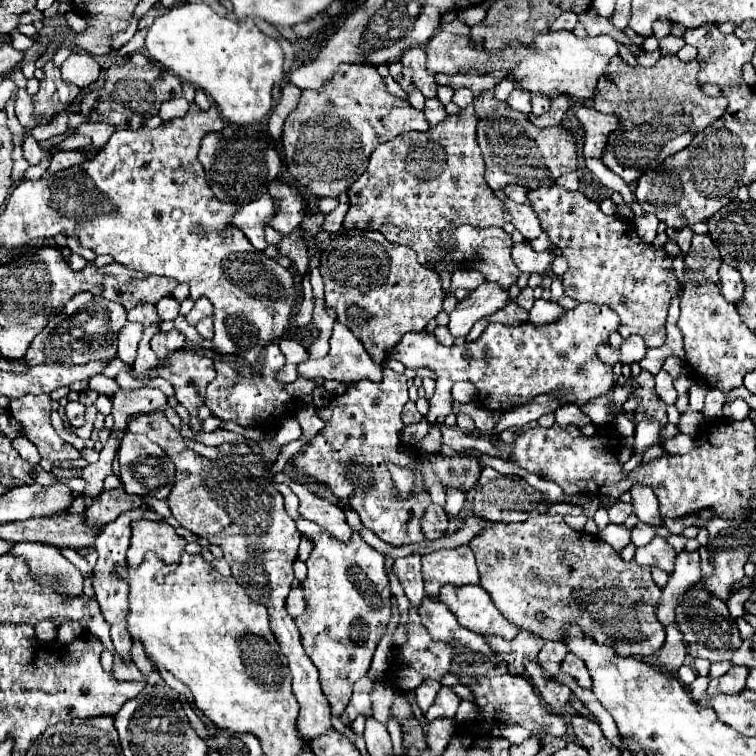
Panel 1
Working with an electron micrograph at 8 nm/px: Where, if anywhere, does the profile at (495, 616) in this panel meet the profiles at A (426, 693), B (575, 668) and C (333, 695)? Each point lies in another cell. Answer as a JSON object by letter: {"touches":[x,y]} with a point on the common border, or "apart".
{"A":"apart","B":"apart","C":"apart"}

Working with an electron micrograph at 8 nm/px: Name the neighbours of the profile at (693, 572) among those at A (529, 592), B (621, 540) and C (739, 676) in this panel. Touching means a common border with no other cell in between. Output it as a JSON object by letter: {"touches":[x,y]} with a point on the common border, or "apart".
{"A":{"touches":[656,608]},"B":"apart","C":"apart"}

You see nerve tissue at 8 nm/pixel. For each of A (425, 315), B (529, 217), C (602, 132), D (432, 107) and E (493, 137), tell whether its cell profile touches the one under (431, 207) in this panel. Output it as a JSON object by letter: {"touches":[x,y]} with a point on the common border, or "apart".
{"A":{"touches":[393,242]},"B":{"touches":[507,211]},"C":"apart","D":{"touches":[438,122]},"E":{"touches":[481,153]}}

